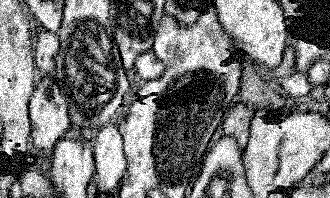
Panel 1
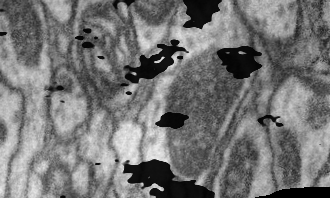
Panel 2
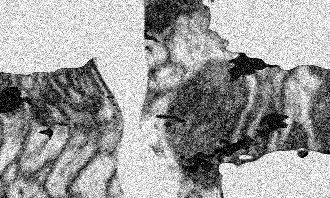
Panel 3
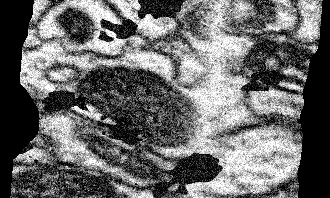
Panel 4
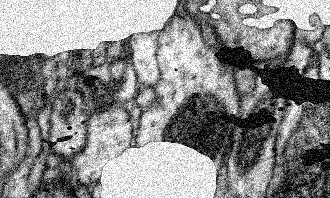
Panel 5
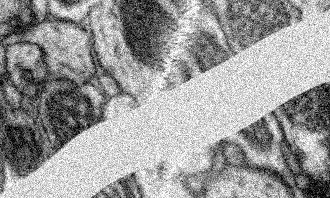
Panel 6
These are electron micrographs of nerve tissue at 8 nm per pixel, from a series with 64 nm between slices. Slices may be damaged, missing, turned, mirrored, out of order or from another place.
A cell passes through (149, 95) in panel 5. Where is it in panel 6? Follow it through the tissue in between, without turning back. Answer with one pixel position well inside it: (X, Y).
(110, 86)

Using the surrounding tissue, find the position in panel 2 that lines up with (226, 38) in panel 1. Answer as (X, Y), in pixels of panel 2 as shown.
(242, 21)

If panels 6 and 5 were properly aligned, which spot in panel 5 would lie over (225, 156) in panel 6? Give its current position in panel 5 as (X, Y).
(231, 82)

